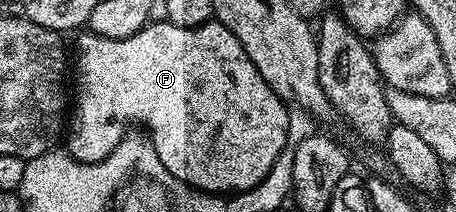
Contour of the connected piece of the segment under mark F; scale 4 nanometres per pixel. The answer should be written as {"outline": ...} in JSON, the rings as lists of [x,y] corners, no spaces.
{"outline":[[[157,20],[150,21],[142,30],[135,32],[135,36],[130,38],[120,38],[111,40],[110,38],[100,38],[97,34],[81,32],[77,38],[77,107],[72,107],[71,121],[67,126],[67,138],[69,134],[69,146],[67,152],[75,160],[80,162],[98,162],[109,155],[125,138],[127,128],[132,122],[138,122],[147,131],[148,137],[153,139],[153,147],[163,164],[165,174],[168,177],[178,178],[181,184],[186,187],[202,191],[207,194],[238,194],[241,190],[250,190],[271,172],[271,164],[275,164],[277,157],[283,150],[284,142],[287,140],[287,128],[290,107],[281,101],[281,97],[274,92],[259,76],[255,64],[243,52],[243,44],[235,40],[235,36],[221,22],[210,20],[201,26],[175,26],[166,25],[166,30],[161,30],[162,23]]]}

